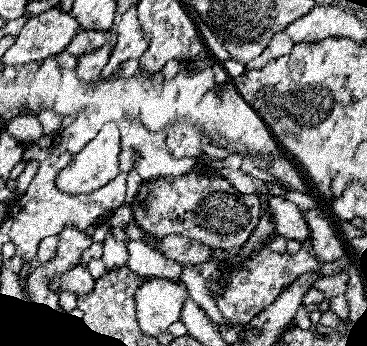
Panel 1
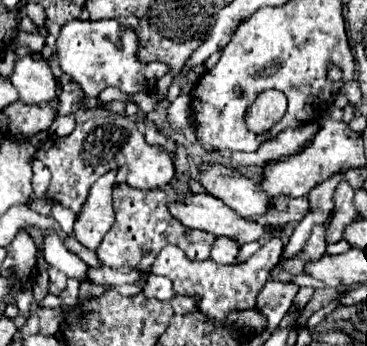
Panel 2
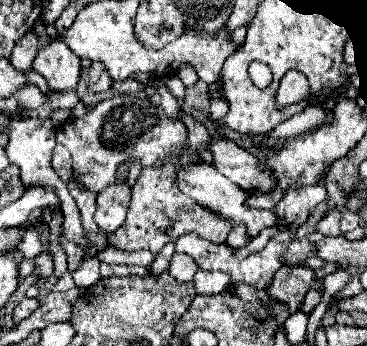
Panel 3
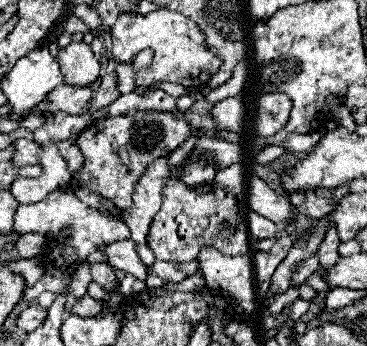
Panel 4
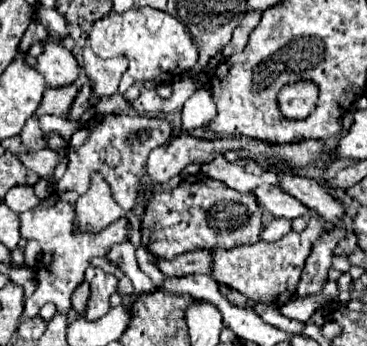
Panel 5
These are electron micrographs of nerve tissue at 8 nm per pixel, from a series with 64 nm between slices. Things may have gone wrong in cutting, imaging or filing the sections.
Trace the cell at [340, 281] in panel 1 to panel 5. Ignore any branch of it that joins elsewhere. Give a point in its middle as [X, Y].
[349, 244]

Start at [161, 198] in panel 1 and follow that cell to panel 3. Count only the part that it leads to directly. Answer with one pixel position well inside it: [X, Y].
[160, 213]

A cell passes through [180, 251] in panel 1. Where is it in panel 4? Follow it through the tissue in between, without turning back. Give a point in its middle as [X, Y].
[175, 273]

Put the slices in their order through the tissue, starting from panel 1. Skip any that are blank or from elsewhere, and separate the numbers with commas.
1, 5, 4, 2, 3

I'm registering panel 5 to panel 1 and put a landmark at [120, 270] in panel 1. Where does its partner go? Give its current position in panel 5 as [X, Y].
[156, 299]

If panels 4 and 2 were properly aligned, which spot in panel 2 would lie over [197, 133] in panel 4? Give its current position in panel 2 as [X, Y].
[147, 139]

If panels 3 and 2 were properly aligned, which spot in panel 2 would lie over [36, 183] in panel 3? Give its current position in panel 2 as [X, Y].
[15, 202]

